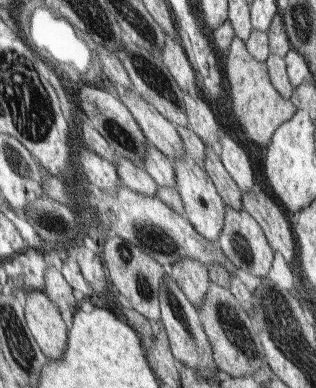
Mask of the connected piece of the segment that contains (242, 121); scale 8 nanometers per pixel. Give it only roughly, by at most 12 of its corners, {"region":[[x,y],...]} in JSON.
{"region":[[234,37],[222,68],[238,128],[262,154],[297,108]]}

